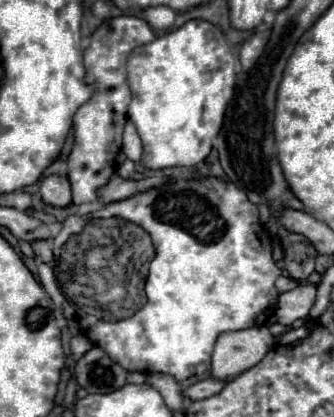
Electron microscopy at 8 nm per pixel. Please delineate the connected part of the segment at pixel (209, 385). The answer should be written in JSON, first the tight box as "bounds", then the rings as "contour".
{"bounds":[183,378,227,400],"contour":[[[205,378],[205,380],[201,380],[201,382],[197,382],[197,384],[189,386],[189,388],[185,388],[183,394],[185,394],[187,398],[191,398],[191,400],[203,400],[203,398],[209,398],[209,396],[217,394],[225,384],[227,384],[227,380]]]}

